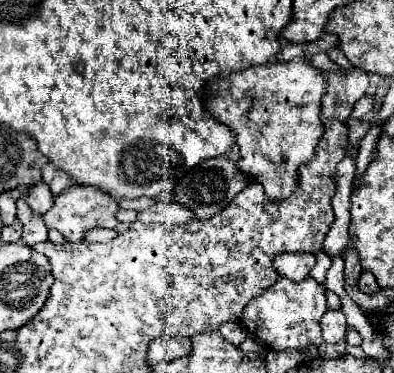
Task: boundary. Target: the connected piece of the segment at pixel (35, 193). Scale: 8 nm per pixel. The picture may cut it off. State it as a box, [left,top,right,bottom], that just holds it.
[28,182,54,214]

